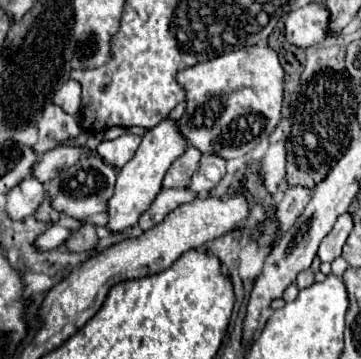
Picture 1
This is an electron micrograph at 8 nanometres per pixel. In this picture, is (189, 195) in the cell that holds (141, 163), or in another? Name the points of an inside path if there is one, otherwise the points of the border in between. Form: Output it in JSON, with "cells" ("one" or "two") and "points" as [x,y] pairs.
{"cells":"two","points":[[137,227],[140,217],[150,208],[150,205],[156,200],[158,193],[163,188]]}

